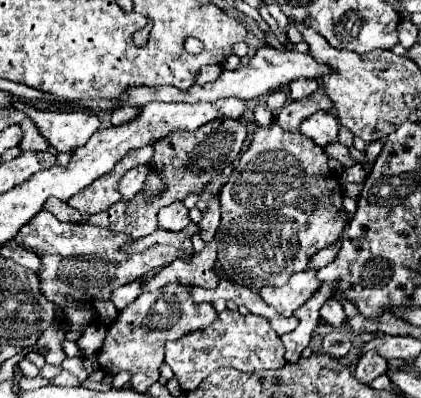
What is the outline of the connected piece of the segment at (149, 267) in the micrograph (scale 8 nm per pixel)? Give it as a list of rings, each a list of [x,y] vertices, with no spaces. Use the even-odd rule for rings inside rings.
[[[48,210],[38,212],[26,228],[18,230],[16,242],[18,246],[32,250],[42,260],[42,269],[36,272],[42,280],[42,294],[46,300],[54,302],[58,308],[66,308],[68,298],[74,298],[82,304],[94,304],[96,300],[110,300],[110,294],[138,278],[146,278],[152,270],[160,270],[174,260],[188,262],[192,254],[170,248],[170,246],[154,246],[146,252],[126,252],[126,236],[118,232],[110,232],[108,228],[92,226],[92,224],[64,224],[56,220]]]

